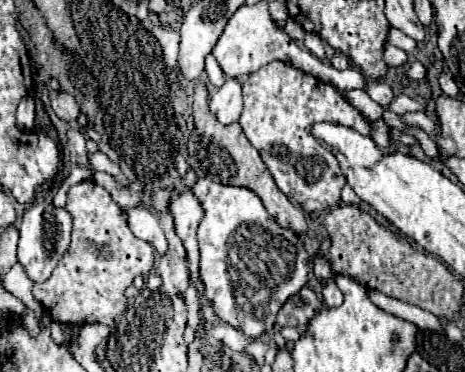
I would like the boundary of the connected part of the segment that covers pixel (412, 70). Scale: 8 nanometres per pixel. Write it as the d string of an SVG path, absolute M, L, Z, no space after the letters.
M410 62L408 70L406 70L406 76L408 76L408 80L422 82L422 80L426 80L426 68L420 62Z

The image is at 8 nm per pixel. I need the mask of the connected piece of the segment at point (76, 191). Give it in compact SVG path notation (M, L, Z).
M80 182L68 190L68 200L66 200L66 210L72 216L72 242L66 254L62 256L60 264L52 272L52 276L42 282L34 284L34 298L50 312L54 322L64 322L64 324L90 324L90 322L100 322L114 326L122 312L126 312L128 298L124 296L124 290L134 282L136 276L144 276L152 270L154 266L154 248L138 240L128 224L126 224L126 212L110 198L110 194L94 184L94 182Z

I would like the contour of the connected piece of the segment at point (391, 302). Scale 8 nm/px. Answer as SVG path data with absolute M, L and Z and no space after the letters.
M368 290L368 298L370 298L378 308L382 308L382 310L394 314L394 316L400 316L400 318L404 318L404 320L410 320L410 322L414 322L414 324L416 324L418 328L422 328L422 330L430 330L430 332L444 334L444 328L442 328L440 320L438 320L434 314L430 314L430 312L418 308L418 306L406 304L406 302L402 302L402 300L398 302L398 300L394 300L394 298L384 296L384 294L378 292L378 290Z

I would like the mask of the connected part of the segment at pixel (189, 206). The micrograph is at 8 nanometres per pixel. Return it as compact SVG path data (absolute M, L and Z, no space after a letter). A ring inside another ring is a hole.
M184 190L182 194L178 194L176 200L170 202L170 214L174 218L174 228L176 234L180 236L186 254L188 254L188 270L192 272L192 278L196 282L198 294L204 294L204 284L198 276L198 242L196 242L196 228L204 216L204 210L200 206L200 200L190 192Z

